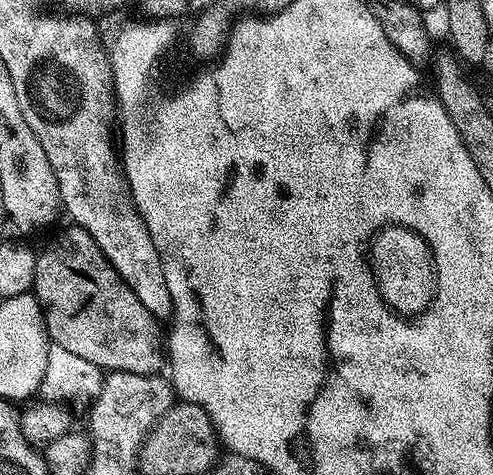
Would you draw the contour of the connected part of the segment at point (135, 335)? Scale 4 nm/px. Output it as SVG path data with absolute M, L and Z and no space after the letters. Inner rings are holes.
M68 225L68 228L66 228L65 231L62 232L61 235L58 236L57 239L54 240L53 243L50 244L49 247L45 249L44 252L40 251L39 254L37 254L37 256L36 256L36 281L35 281L34 294L36 296L37 301L40 302L41 309L44 313L45 327L48 330L48 336L51 339L51 342L53 344L55 344L55 346L61 347L62 349L67 349L68 352L74 353L78 357L84 358L86 361L90 361L90 365L94 365L95 367L101 368L105 372L108 372L108 373L113 372L113 371L125 371L126 373L134 373L134 374L142 374L142 375L160 375L161 372L163 372L165 370L165 367L166 367L166 343L165 343L165 340L162 338L162 333L161 333L161 337L160 337L161 324L150 313L150 309L146 309L146 305L142 305L142 301L138 301L138 297L134 297L134 293L130 289L130 285L126 285L126 281L124 280L124 278L122 278L122 276L119 275L114 270L114 268L110 265L110 261L102 253L102 249L94 241L94 237L86 230L85 227L77 227L75 225ZM136 358L140 358L140 359L145 358L144 363L136 364L136 363L131 363L131 361L128 360L128 359L136 359Z

